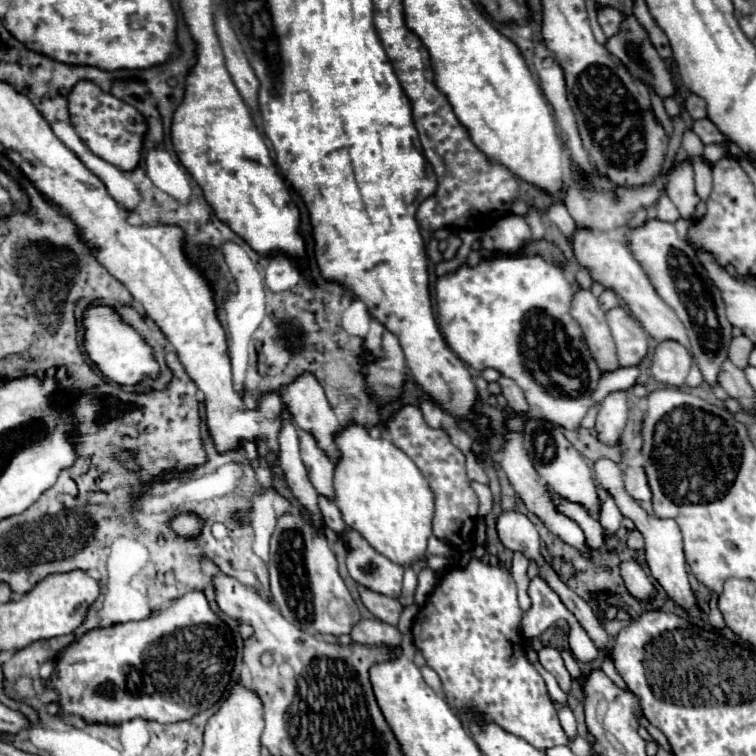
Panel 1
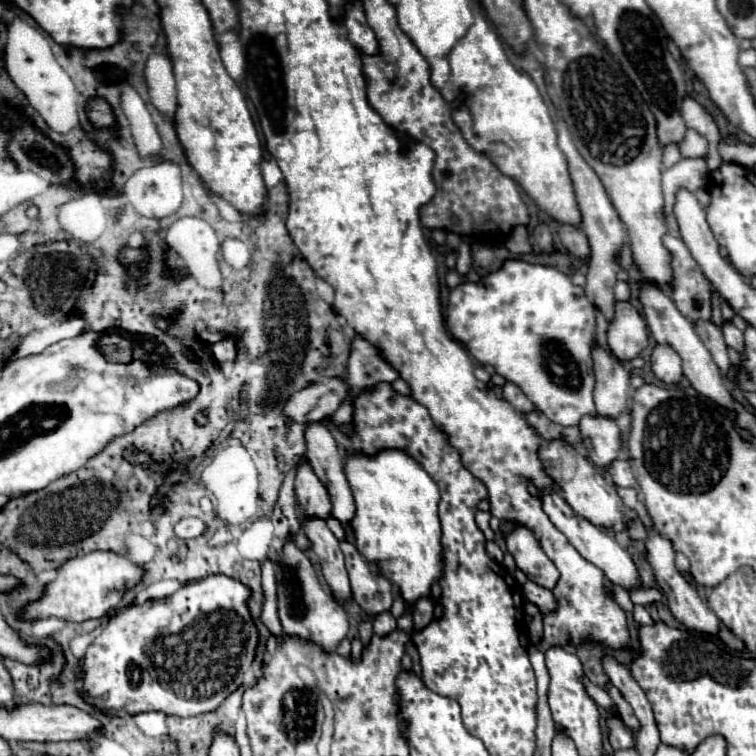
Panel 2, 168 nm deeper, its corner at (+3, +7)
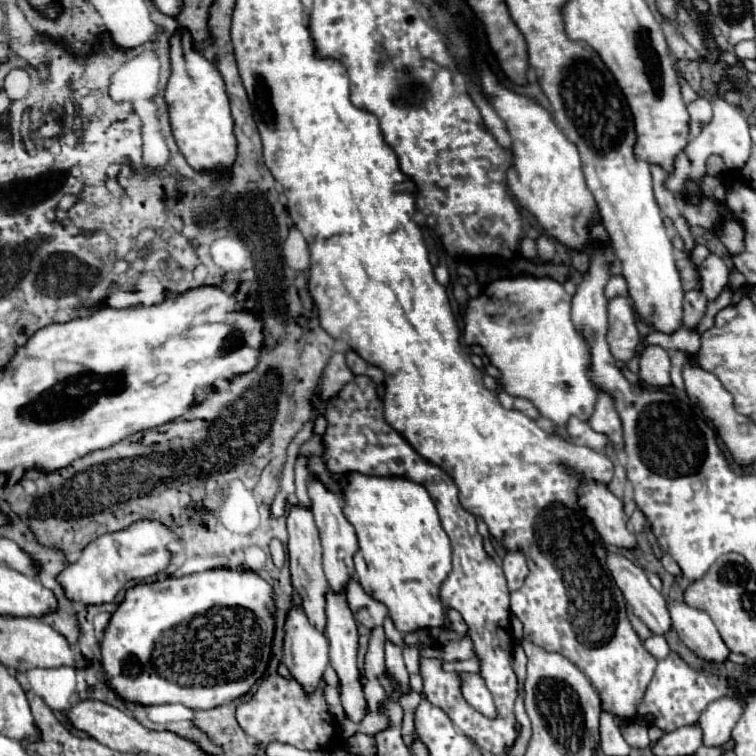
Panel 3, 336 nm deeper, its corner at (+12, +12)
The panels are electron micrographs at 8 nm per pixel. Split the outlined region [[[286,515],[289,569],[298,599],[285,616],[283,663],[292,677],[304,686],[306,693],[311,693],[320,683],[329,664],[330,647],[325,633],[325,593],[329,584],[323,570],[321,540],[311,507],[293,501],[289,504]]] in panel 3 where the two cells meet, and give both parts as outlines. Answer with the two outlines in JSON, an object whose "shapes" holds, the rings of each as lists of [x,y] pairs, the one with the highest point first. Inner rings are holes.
{"shapes":[[[[296,501],[289,504],[286,515],[287,552],[291,582],[297,592],[297,597],[301,599],[302,609],[308,621],[316,628],[325,631],[325,593],[329,589],[329,584],[323,570],[323,551],[315,517],[311,507],[300,505]]],[[[299,598],[290,606],[285,616],[283,640],[283,663],[290,670],[292,677],[304,686],[306,693],[313,692],[329,664],[330,647],[325,631],[316,628],[308,621]]]]}

